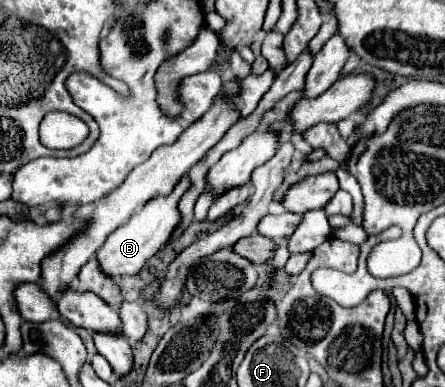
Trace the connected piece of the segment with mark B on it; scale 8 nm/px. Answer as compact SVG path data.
M185 177L181 179L181 183L177 183L171 195L151 199L149 203L145 203L143 209L135 211L127 223L123 223L113 233L109 233L107 241L97 251L97 263L107 277L113 279L121 275L137 275L141 267L169 241L169 235L173 233L173 227L177 227L177 219L179 219L177 199L181 199L181 195L187 189L189 189L189 179Z

